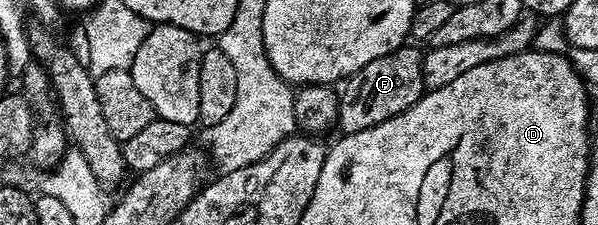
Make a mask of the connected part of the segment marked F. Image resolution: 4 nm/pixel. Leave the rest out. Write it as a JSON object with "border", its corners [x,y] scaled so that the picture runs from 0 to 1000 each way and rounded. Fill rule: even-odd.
{"border":[[[677,196],[645,249],[632,249],[612,284],[599,324],[574,369],[575,400],[569,422],[567,573],[575,596],[597,596],[620,560],[639,551],[672,498],[679,498],[691,462],[707,436],[712,404],[706,338],[707,236],[694,200]]]}

